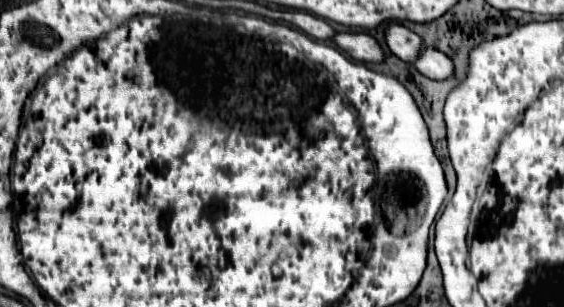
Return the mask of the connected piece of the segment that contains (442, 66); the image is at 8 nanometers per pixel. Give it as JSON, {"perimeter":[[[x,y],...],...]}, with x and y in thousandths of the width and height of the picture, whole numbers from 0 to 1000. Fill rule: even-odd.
{"perimeter":[[[755,153],[745,173],[745,192],[734,205],[734,218],[748,244],[755,244],[762,257],[773,257],[773,264],[798,257],[805,244],[805,205],[801,205],[801,192],[791,186],[784,166],[766,160],[766,153]]]}

